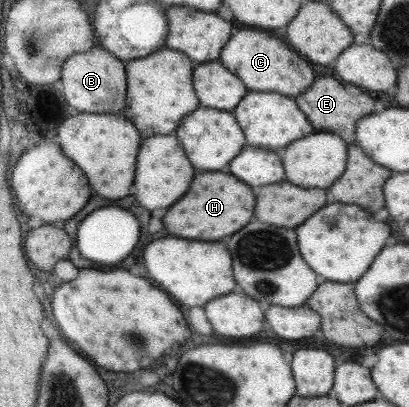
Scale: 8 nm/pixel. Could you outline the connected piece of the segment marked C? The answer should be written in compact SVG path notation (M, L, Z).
M243 26L242 29L233 31L222 47L218 61L230 73L238 75L238 79L242 79L242 83L250 91L276 92L295 98L306 91L314 81L314 71L306 58L296 53L284 41L268 37L268 33L262 33L258 28Z

